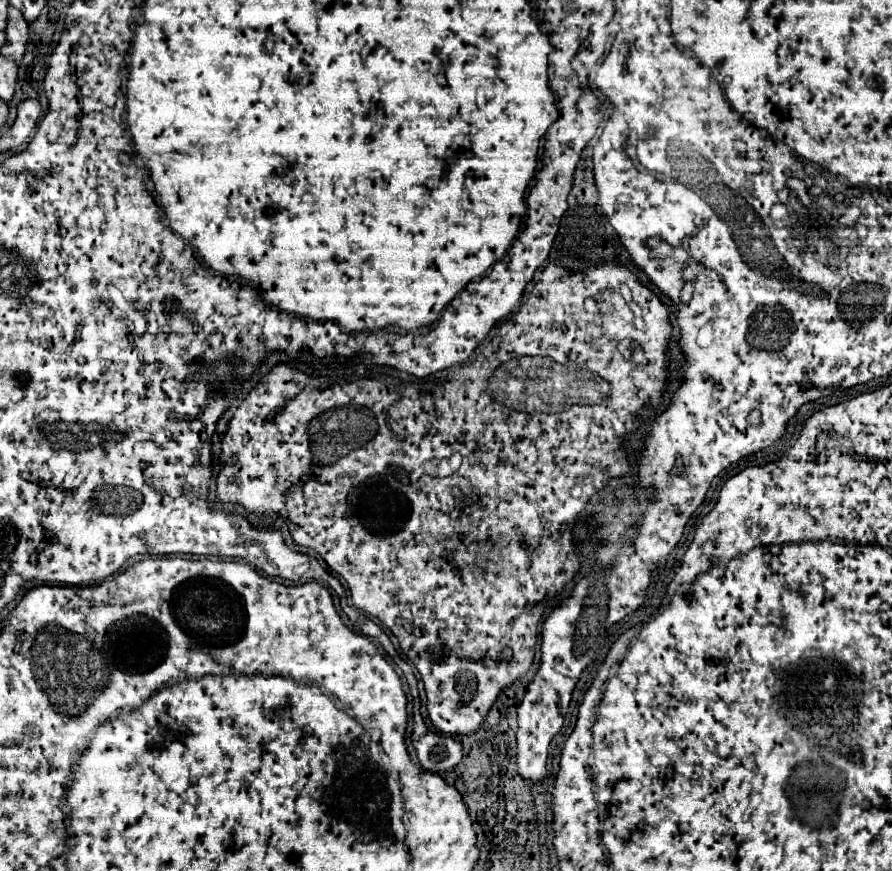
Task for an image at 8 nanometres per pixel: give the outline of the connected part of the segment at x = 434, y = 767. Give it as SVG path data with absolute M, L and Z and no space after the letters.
M399 655L398 662L403 664L400 666L396 663L400 670L404 672L408 684L410 684L410 690L412 690L412 696L414 696L414 734L412 734L412 744L414 748L418 750L418 756L420 756L420 764L422 768L430 770L430 772L448 772L452 770L464 756L464 750L462 750L462 742L452 738L452 736L444 736L440 732L434 732L426 726L422 714L418 712L420 708L420 698L418 698L418 690L416 690L416 676L414 676L414 668L408 661L401 658Z

